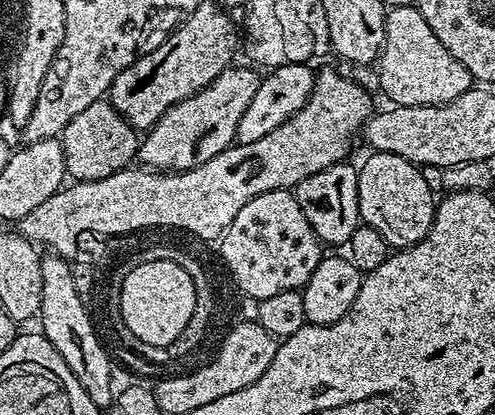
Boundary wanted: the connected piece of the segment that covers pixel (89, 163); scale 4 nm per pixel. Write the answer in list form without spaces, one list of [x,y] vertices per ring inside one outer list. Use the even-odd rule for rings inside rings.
[[[104,99],[96,100],[77,114],[59,139],[64,150],[66,175],[74,181],[97,181],[128,167],[138,157],[141,141],[133,125]]]

